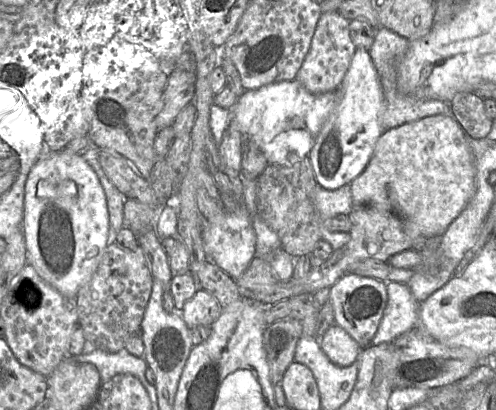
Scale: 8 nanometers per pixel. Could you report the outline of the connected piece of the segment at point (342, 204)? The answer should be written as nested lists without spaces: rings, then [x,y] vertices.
[[[349,184],[334,190],[327,190],[317,185],[313,201],[322,219],[329,219],[338,214],[349,214],[353,208]]]

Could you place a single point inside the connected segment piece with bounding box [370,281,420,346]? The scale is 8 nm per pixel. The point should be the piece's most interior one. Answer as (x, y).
(401, 315)

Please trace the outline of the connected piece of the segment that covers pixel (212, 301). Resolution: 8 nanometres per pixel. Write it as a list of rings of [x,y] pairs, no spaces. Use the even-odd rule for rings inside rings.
[[[203,288],[186,301],[180,315],[188,328],[197,325],[212,325],[221,312],[217,299]]]

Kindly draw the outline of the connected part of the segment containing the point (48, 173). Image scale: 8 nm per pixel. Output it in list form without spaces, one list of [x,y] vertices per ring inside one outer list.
[[[43,142],[35,144],[35,159],[30,167],[24,184],[21,230],[24,237],[27,263],[36,270],[44,281],[50,284],[64,297],[69,299],[76,298],[78,290],[90,281],[110,239],[108,211],[103,188],[95,171],[82,156],[67,147],[61,151],[54,151],[46,149]]]

